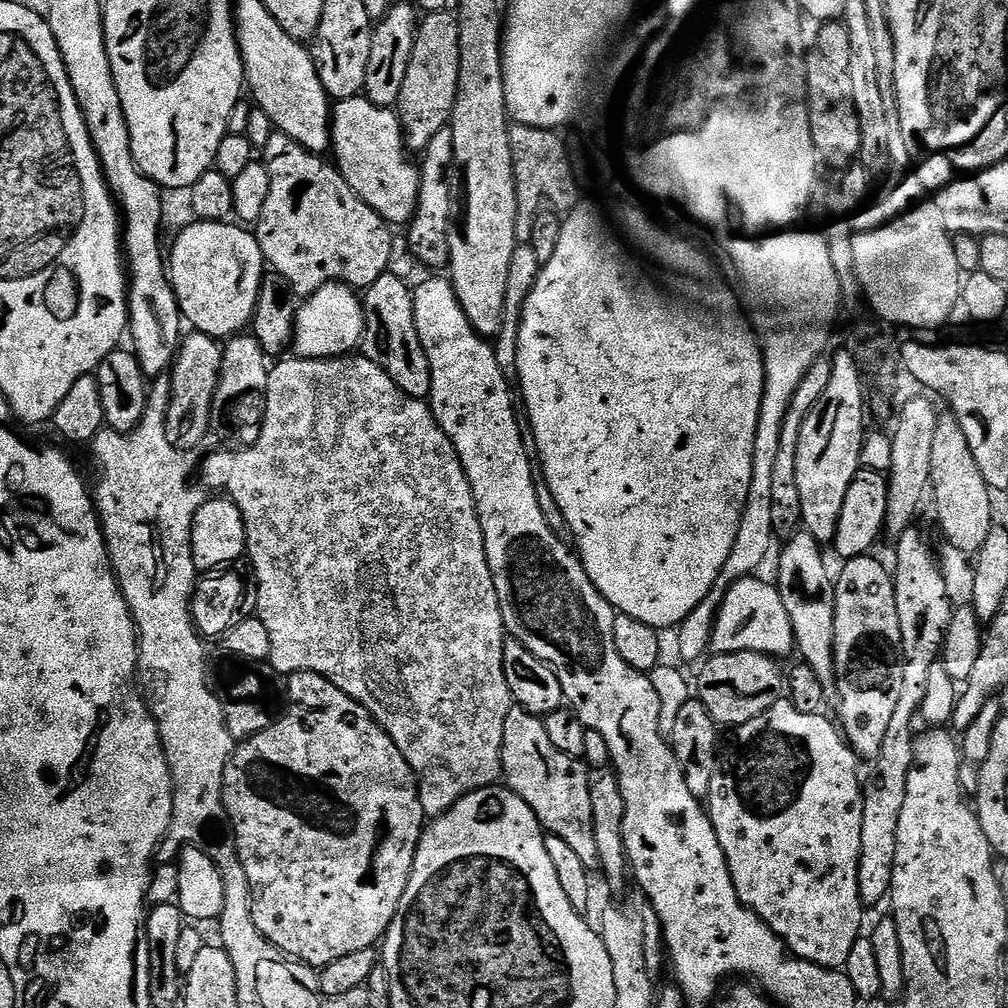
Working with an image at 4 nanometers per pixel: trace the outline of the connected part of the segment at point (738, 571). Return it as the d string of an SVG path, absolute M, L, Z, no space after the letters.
M744 511L742 522L738 522L738 538L734 538L734 546L726 557L726 566L722 566L710 594L706 594L706 598L702 598L702 602L698 602L698 606L694 606L694 610L679 624L678 631L675 633L675 635L677 634L676 648L680 651L682 659L698 659L697 661L699 661L705 655L703 652L707 653L711 649L716 616L720 612L728 588L734 586L734 582L738 582L742 578L759 573L759 568L767 562L768 555L772 552L772 540L775 541L776 539L774 522L769 516L766 514L752 516L751 511Z

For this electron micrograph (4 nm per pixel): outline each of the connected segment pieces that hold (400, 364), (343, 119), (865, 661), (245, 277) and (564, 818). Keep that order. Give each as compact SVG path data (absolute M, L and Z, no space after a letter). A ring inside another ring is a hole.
M395 271L384 272L368 288L363 289L362 303L364 305L364 336L360 340L359 351L374 366L378 366L398 386L398 390L405 392L416 400L427 401L432 394L432 375L430 362L422 350L422 342L418 342L418 330L414 326L414 302L412 301L413 289L400 276L395 276Z
M363 94L349 100L335 101L330 112L330 148L336 151L335 167L340 169L346 183L352 187L354 194L370 206L389 226L407 225L416 212L418 190L420 189L420 173L417 165L412 164L409 153L404 146L404 136L400 132L400 118L392 108L374 106Z
M869 554L859 556L847 561L843 565L840 576L835 577L836 585L836 605L834 606L834 666L836 667L836 691L835 695L840 696L840 720L839 727L842 735L848 742L849 748L856 753L857 757L868 759L868 762L875 761L876 755L882 750L882 742L886 739L886 730L890 726L890 718L894 715L894 710L898 707L898 698L902 695L902 657L900 655L900 643L902 642L902 626L898 626L898 602L894 602L894 582L893 573L884 569L884 564L880 560L875 560L875 555Z
M196 220L191 223L177 234L176 241L172 244L172 252L170 248L167 253L168 281L176 295L181 317L187 323L189 320L195 331L213 336L217 342L224 342L241 335L251 325L260 283L266 275L266 261L259 242L247 227L236 222L218 220Z
M515 706L510 710L510 714L506 714L506 726L502 730L500 771L503 783L514 794L518 794L518 798L522 798L522 802L526 802L526 806L530 806L541 829L547 835L563 838L578 853L578 858L582 858L582 862L589 870L599 869L598 841L594 838L594 818L590 810L590 790L593 777L588 776L589 765L583 759L570 754L562 754L558 750L558 746L554 746L554 742L550 742L541 717L530 714L525 708Z

